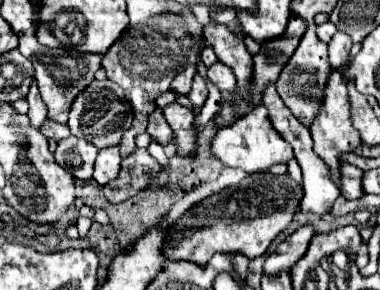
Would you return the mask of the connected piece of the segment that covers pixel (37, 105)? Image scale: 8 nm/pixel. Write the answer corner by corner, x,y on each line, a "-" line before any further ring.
32,83
26,101
28,101
28,105
30,105
28,119
30,119
30,123
34,123
34,125
40,129
42,123
44,123
44,119
46,119
46,105
44,105
44,101
42,101
42,97
40,97
40,91
38,91
36,83

